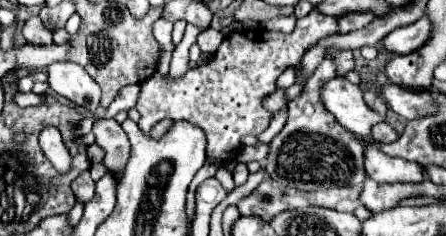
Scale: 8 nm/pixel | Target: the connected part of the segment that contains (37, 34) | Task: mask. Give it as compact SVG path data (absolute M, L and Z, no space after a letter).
M32 16L26 20L22 34L26 40L30 42L38 42L38 44L52 44L52 36L48 36L48 28L42 24L42 20L38 16Z

